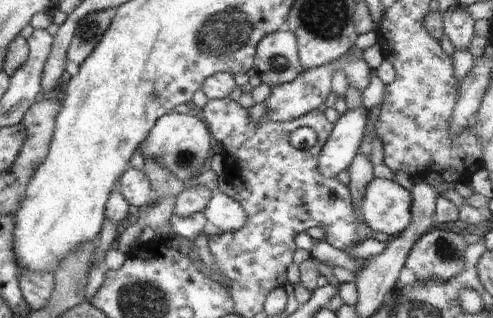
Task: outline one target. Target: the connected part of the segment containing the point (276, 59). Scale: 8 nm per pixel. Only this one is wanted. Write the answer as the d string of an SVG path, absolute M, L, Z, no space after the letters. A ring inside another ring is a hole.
M286 29L267 34L259 40L252 71L270 88L292 82L302 72L296 51L295 38Z

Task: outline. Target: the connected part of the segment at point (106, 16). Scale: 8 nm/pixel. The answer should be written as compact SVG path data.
M115 9L89 14L81 20L72 46L67 52L68 60L80 66L95 51L102 37L111 27Z

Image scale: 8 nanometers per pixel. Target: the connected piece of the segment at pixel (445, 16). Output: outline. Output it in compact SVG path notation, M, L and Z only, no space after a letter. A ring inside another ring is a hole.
M461 6L449 8L442 14L442 30L455 51L468 50L473 38L474 21Z

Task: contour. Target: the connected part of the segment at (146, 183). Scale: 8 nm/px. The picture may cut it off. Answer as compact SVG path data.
M135 168L128 169L123 174L120 182L121 193L129 205L135 207L151 206L157 198L149 178L141 170L139 171Z

